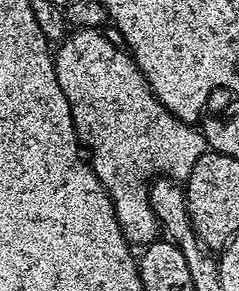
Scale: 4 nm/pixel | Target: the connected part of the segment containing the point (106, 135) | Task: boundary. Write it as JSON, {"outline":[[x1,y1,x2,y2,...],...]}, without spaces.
{"outline":[[73,29,71,33,54,50,58,88,62,88,70,104,76,139,90,159,94,176,98,176,102,188,112,201,125,241,133,247,143,248,149,242,157,241,161,233,160,221,154,216,154,208,148,199,150,183,157,178,172,178,175,182,183,183,194,172,194,164,198,164,203,154,209,153,208,142,195,125,175,118,154,97,127,49,119,45,116,47,100,30]]}

